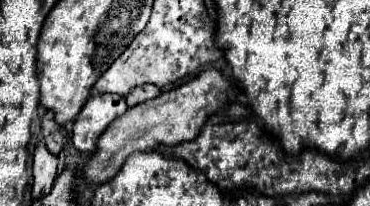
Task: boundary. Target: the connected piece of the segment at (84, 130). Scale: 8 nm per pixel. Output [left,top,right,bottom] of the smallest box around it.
[72,93,128,153]

